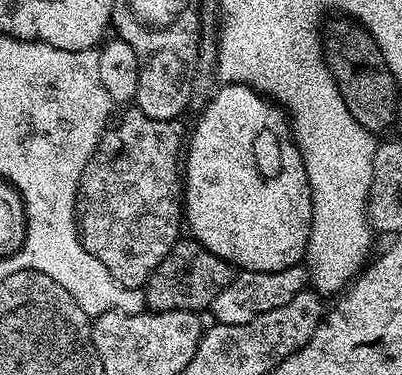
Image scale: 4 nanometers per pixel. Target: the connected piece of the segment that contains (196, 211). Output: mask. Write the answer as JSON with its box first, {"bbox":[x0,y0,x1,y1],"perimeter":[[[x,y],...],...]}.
{"bbox":[184,83,312,271],"perimeter":[[[227,83],[219,86],[205,107],[201,108],[198,124],[194,132],[189,132],[188,146],[184,151],[184,223],[189,234],[204,249],[216,253],[224,261],[228,261],[236,269],[243,271],[279,271],[289,267],[299,266],[303,262],[310,226],[312,225],[312,197],[308,185],[308,173],[304,169],[302,154],[298,146],[294,144],[294,136],[290,130],[290,124],[283,108],[275,105],[267,96],[257,92],[252,87],[245,87],[239,83]]]}

